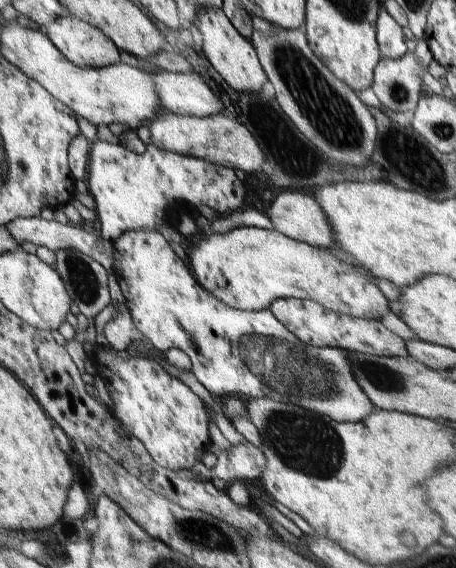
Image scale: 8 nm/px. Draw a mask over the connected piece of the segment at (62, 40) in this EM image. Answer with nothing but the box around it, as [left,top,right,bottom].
[46,17,118,67]

